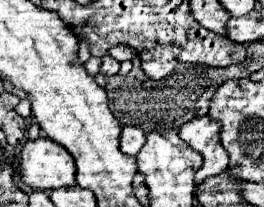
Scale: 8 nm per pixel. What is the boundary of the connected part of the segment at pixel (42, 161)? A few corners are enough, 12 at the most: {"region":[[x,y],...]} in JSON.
{"region":[[50,138],[20,152],[22,182],[34,190],[76,184],[74,158]]}

